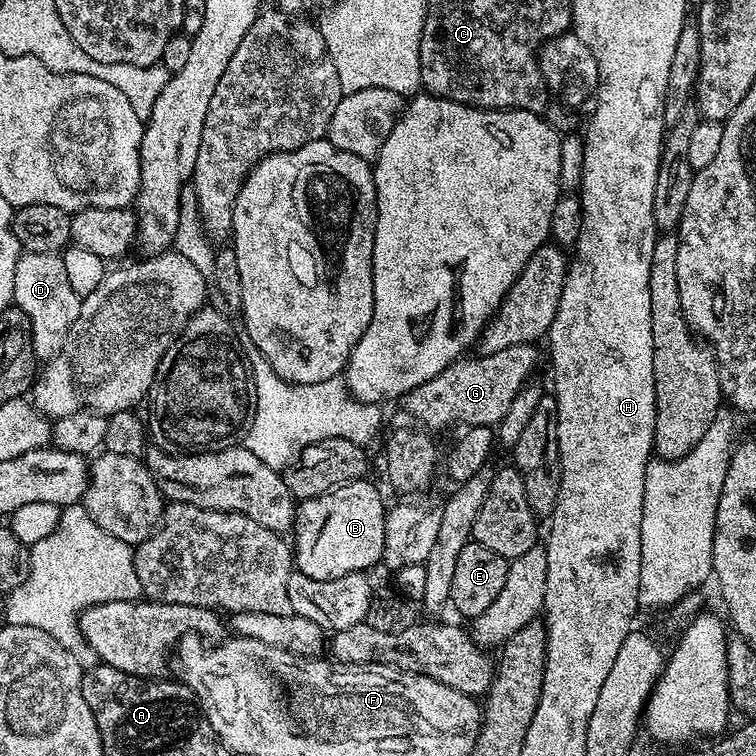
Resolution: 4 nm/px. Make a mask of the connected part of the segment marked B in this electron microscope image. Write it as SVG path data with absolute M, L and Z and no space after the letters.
M371 479L352 480L348 484L339 484L321 496L302 500L296 506L296 519L292 521L291 531L296 532L294 540L295 571L306 574L315 580L333 580L342 578L351 572L367 573L368 568L379 565L384 558L386 542L386 503L380 492L371 484Z

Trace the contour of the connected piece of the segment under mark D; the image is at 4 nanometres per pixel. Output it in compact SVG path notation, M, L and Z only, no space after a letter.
M24 252L18 258L18 266L14 270L12 298L15 307L21 308L30 318L32 350L35 359L40 362L47 362L55 358L58 350L62 350L68 331L72 329L74 322L78 322L80 317L82 298L70 286L63 260L63 255L59 252L51 252L50 254Z

